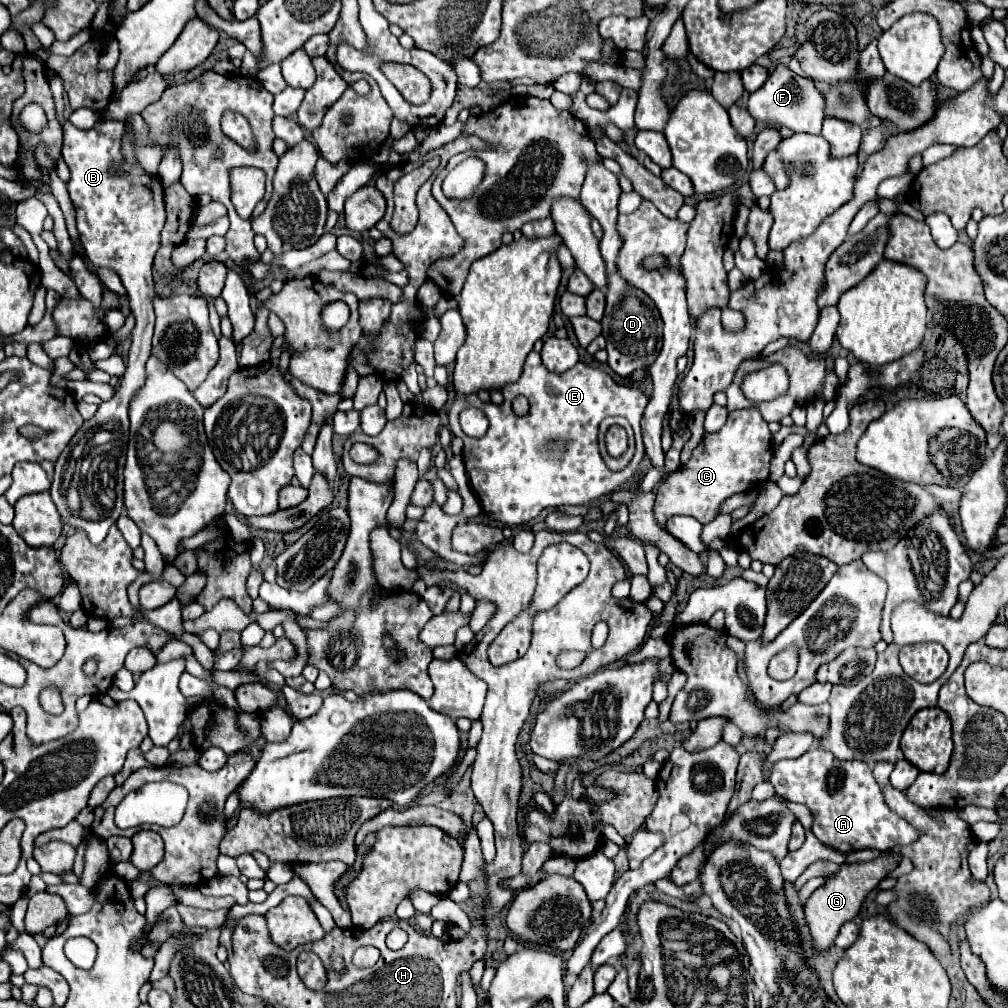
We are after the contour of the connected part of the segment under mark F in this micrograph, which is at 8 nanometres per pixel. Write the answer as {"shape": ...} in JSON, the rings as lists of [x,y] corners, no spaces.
{"shape":[[[778,66],[770,74],[770,78],[764,82],[764,86],[750,94],[748,112],[754,120],[778,122],[778,124],[782,124],[782,126],[786,126],[794,132],[820,134],[822,120],[824,120],[824,98],[822,98],[822,92],[814,86],[812,80],[794,74],[786,66]]]}

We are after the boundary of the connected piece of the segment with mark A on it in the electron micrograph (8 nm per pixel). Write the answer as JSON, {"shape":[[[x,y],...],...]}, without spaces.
{"shape":[[[812,748],[796,760],[776,762],[770,782],[778,796],[808,806],[814,812],[814,836],[844,854],[862,848],[886,852],[892,846],[906,846],[920,838],[918,828],[886,806],[870,766],[860,760],[838,760],[832,752]]]}

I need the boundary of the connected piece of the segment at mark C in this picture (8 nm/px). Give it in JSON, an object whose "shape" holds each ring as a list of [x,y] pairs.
{"shape":[[[752,406],[730,412],[724,428],[716,434],[704,436],[694,448],[692,458],[660,484],[654,502],[656,524],[666,530],[666,520],[670,516],[692,516],[702,524],[712,522],[726,498],[752,490],[768,478],[772,460],[770,440],[772,434],[758,408]]]}

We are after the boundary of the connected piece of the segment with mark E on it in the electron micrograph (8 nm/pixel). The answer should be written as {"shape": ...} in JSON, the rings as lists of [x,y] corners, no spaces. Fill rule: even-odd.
{"shape":[[[530,352],[520,380],[500,388],[500,392],[504,396],[500,406],[482,402],[476,394],[470,394],[458,396],[448,412],[450,430],[464,440],[462,456],[474,494],[480,504],[484,504],[482,512],[490,520],[504,526],[520,526],[526,524],[530,516],[536,518],[544,508],[588,504],[620,490],[638,472],[638,464],[644,458],[640,420],[648,402],[638,386],[620,386],[600,368],[582,362],[564,374],[554,374],[542,364],[538,352]],[[516,396],[528,398],[528,414],[514,414],[512,400]],[[468,406],[480,408],[490,420],[490,428],[482,438],[466,436],[458,424],[460,410]],[[606,416],[624,416],[634,428],[634,462],[620,472],[612,472],[598,450],[598,426]]]}

